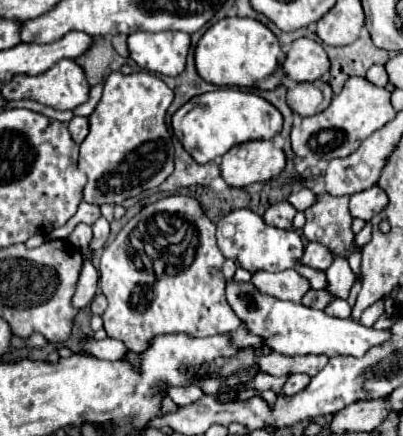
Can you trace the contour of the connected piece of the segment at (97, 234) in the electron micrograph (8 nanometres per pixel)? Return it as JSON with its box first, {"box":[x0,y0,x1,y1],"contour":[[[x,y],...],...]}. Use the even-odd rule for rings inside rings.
{"box":[90,217,110,251],"contour":[[[100,217],[100,219],[92,225],[92,229],[94,229],[94,239],[92,239],[90,249],[92,249],[92,251],[98,251],[98,249],[104,247],[104,243],[106,243],[106,239],[108,239],[110,223],[108,223],[104,217]]]}

